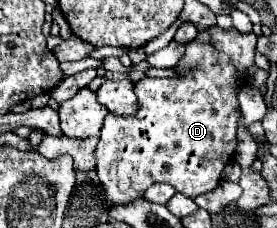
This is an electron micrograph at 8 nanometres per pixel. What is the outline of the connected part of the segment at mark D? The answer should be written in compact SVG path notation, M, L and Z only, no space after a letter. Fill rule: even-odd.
M211 27L199 33L195 41L185 45L187 53L177 67L177 71L185 75L183 79L145 77L135 83L135 93L139 99L137 113L129 117L107 115L101 129L101 141L97 145L97 175L107 193L109 207L131 203L155 183L169 183L191 199L213 191L221 183L223 167L235 155L237 147L237 93L245 85L247 69L253 67L255 43L255 33L243 35L237 29L225 31L221 27Z

